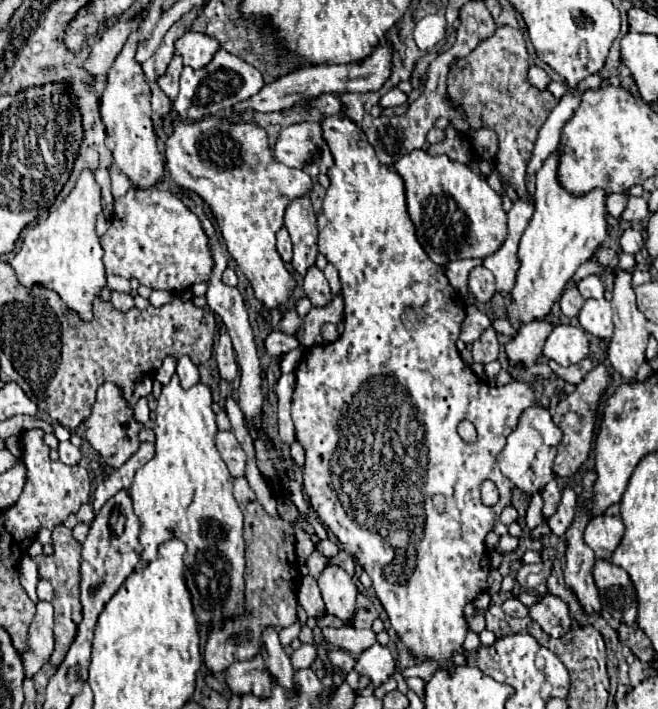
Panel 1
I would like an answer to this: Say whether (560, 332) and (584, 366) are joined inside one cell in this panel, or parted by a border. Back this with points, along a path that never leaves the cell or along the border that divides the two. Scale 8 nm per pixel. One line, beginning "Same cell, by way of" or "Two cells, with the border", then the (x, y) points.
Two cells, with the border (549, 359), (554, 360), (557, 364), (560, 364), (561, 366), (567, 367), (572, 366), (573, 364), (579, 364), (581, 360), (586, 360), (589, 357)

